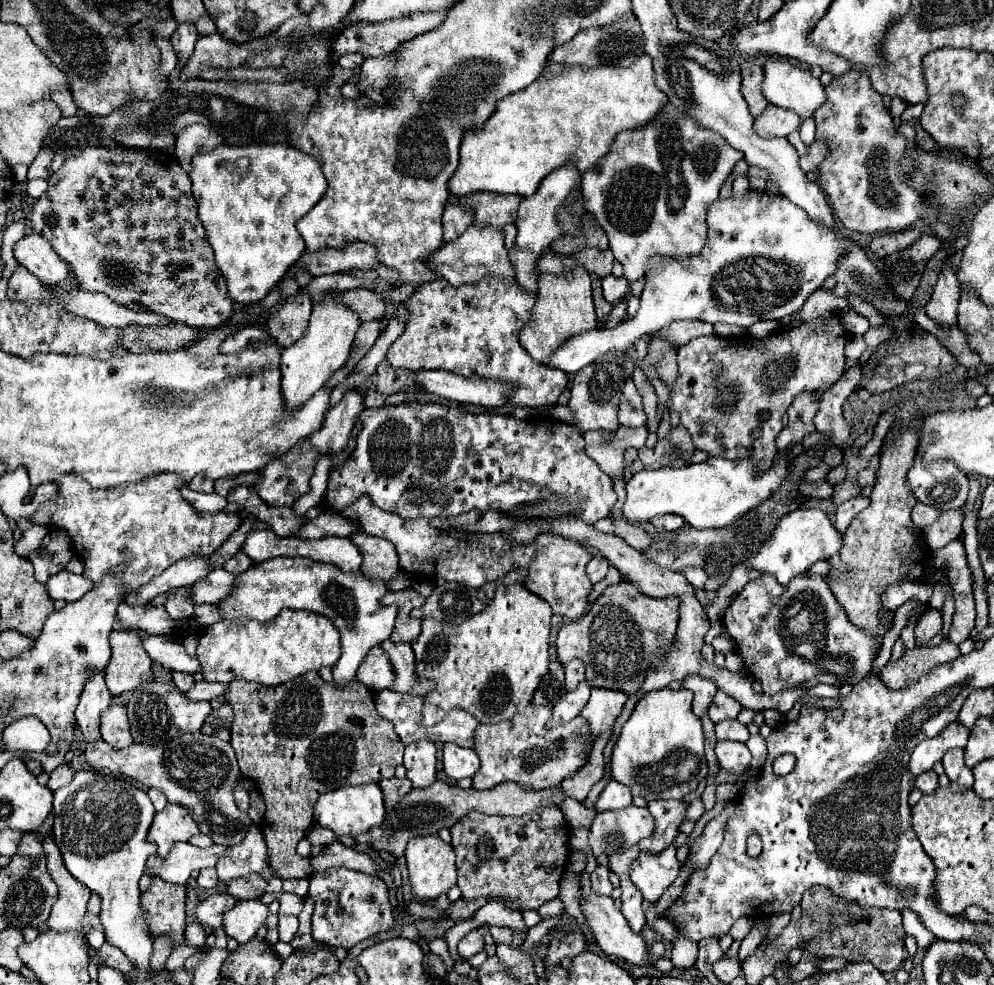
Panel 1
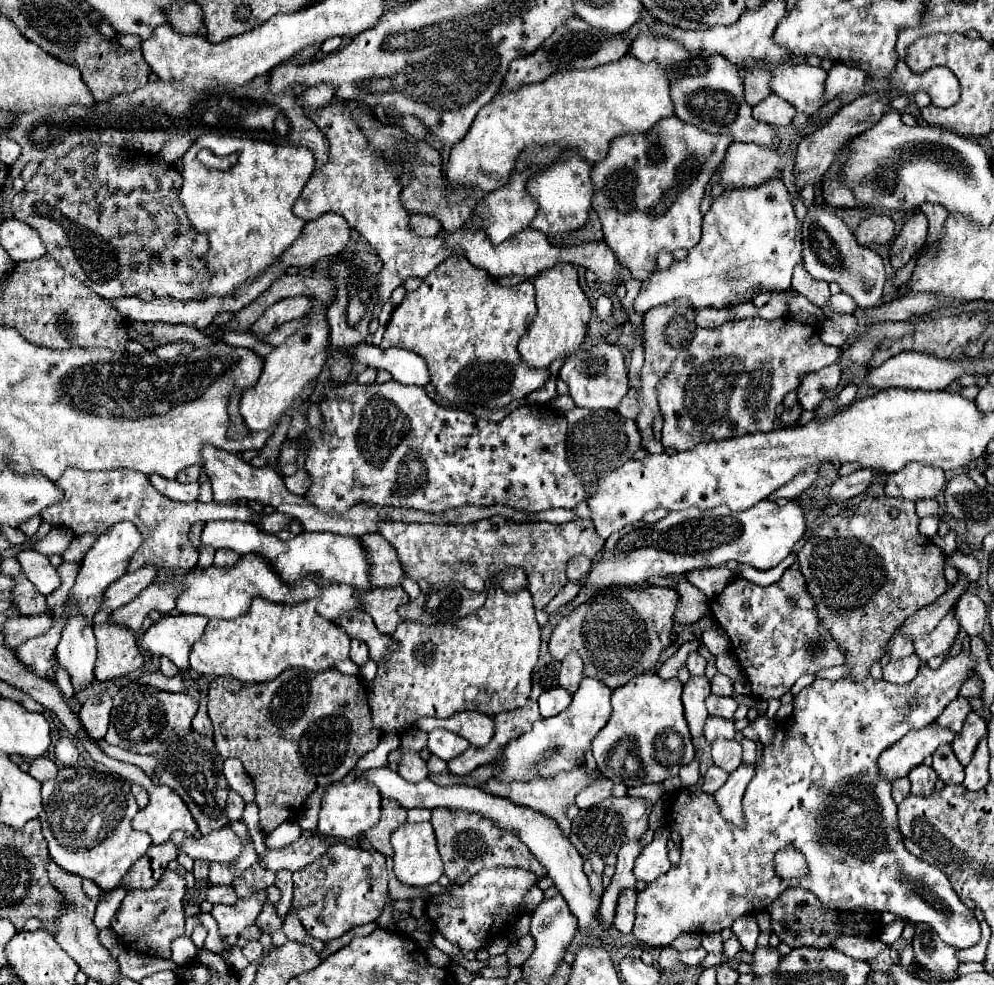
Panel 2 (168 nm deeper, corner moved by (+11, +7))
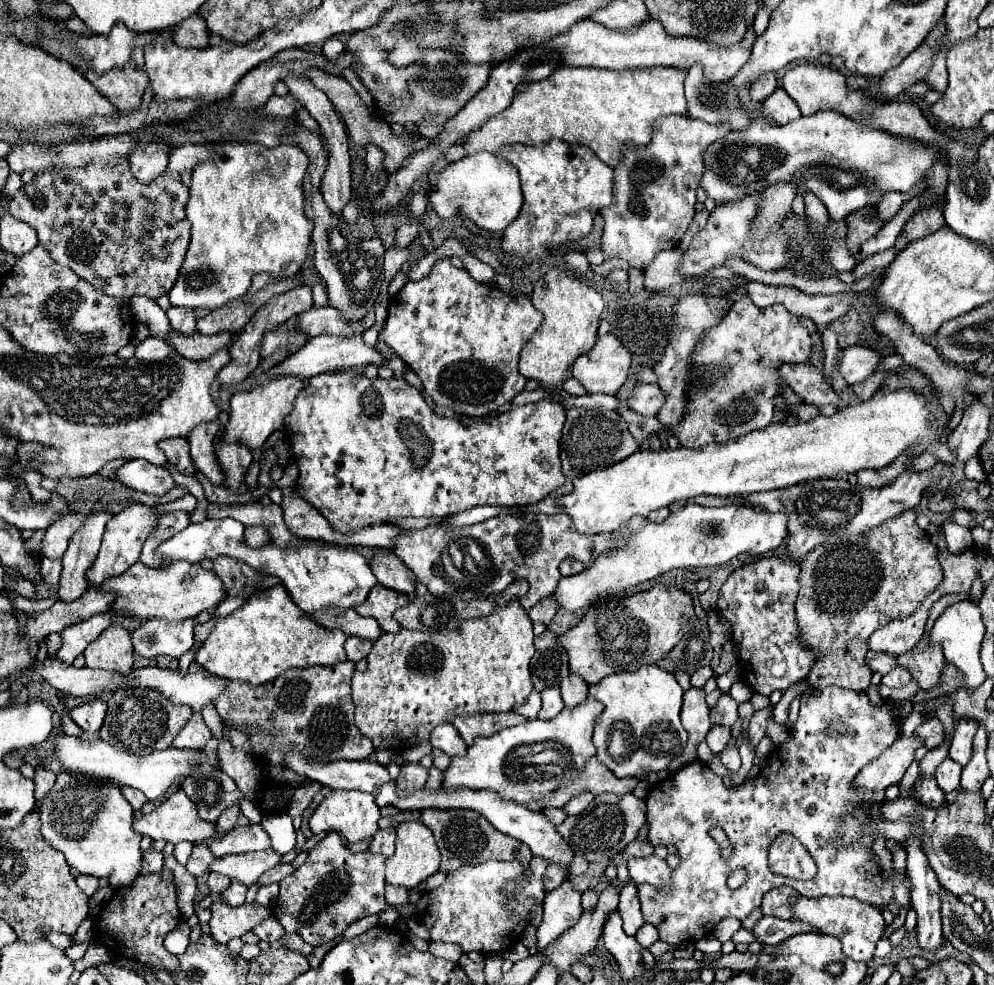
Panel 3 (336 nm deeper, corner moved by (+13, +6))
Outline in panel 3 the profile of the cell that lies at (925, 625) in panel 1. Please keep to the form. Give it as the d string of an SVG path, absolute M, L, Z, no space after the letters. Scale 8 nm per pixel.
M867 652L867 664L873 672L881 672L887 674L889 670L893 670L897 666L897 656L893 654L885 654L885 652Z

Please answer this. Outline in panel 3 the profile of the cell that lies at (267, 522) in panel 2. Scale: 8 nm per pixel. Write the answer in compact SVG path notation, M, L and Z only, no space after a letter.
M249 526L245 530L245 542L249 542L249 546L253 546L253 548L263 546L269 540L271 540L271 534L269 534L269 528L265 528L265 526Z

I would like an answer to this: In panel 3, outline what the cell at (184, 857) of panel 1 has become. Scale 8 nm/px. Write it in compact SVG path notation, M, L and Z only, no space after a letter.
M259 824L235 826L225 836L215 836L207 842L207 848L215 858L231 856L231 854L247 854L255 850L269 850L269 836Z

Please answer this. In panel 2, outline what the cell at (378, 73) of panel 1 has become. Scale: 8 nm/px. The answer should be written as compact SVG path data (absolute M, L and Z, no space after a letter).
M315 85L303 91L303 95L297 97L297 103L305 109L319 109L331 103L331 97L335 97L335 89L331 85Z

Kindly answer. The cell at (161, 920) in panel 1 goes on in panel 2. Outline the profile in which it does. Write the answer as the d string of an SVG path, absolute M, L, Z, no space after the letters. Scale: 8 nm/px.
M167 869L159 883L147 891L143 889L129 889L121 901L121 907L111 919L111 929L119 935L127 949L135 949L141 953L149 953L155 957L169 959L171 957L171 941L185 931L185 879L177 873Z

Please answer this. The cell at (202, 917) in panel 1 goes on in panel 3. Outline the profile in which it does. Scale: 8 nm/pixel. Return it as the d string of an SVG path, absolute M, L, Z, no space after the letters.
M233 880L233 882L229 884L229 888L221 894L221 898L223 898L229 906L241 906L241 904L245 902L245 896L247 896L247 886L241 884L241 882L237 882L237 880Z

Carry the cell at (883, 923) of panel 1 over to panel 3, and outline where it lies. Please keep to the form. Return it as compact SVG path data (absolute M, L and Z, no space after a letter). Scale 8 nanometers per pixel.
M791 886L773 888L769 894L765 894L761 910L765 916L793 920L793 906L795 906L797 898L799 898L799 894Z

